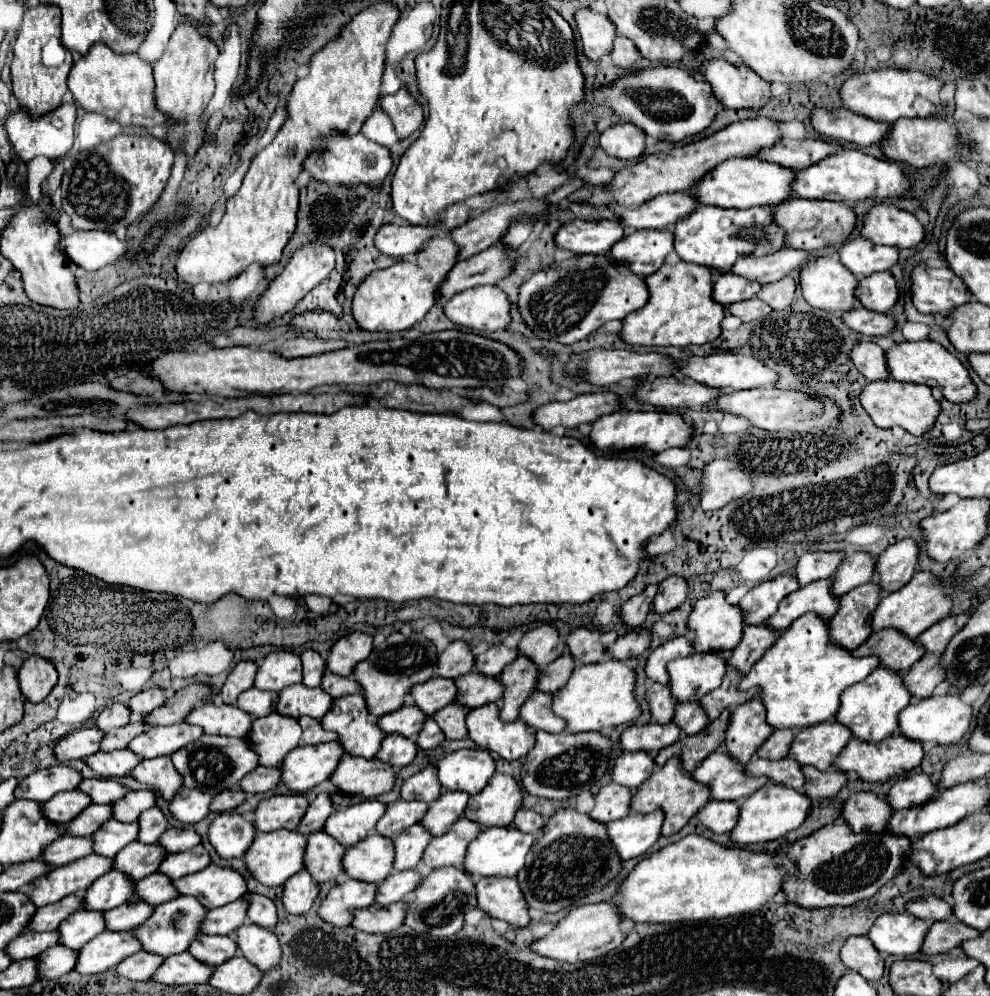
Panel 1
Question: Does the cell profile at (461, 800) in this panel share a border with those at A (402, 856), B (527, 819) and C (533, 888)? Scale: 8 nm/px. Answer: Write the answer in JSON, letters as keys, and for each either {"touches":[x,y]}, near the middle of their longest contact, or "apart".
{"A":{"touches":[428,829]},"B":"apart","C":"apart"}

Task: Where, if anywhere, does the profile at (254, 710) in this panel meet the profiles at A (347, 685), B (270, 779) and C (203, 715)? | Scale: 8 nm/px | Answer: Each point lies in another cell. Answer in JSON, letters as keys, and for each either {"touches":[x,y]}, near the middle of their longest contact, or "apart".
{"A":"apart","B":"apart","C":{"touches":[245,711]}}

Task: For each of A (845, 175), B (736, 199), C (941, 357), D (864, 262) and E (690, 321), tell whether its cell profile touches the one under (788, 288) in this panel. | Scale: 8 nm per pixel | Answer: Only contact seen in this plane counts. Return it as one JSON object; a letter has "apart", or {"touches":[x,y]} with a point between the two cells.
{"A":"apart","B":"apart","C":"apart","D":"apart","E":"apart"}

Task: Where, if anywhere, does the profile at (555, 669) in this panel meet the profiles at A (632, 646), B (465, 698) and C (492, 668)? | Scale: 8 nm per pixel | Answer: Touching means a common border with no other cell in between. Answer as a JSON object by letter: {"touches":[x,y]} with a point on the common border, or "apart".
{"A":"apart","B":"apart","C":"apart"}

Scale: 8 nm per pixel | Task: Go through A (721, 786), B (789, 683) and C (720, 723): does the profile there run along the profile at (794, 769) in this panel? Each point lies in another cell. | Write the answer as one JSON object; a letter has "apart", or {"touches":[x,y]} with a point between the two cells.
{"A":{"touches":[755,775]},"B":"apart","C":"apart"}

